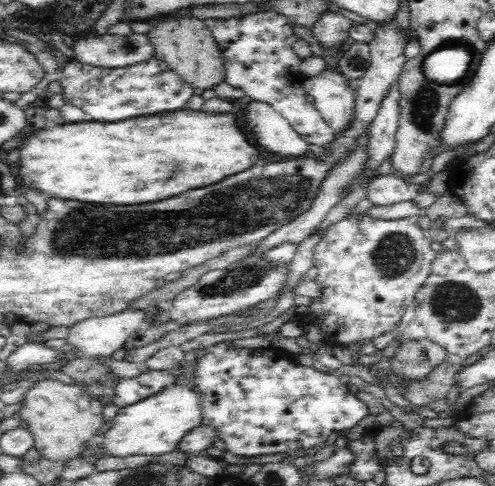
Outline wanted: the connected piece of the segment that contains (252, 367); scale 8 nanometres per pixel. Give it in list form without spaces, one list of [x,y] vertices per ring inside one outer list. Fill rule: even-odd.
[[[224,340],[217,344],[204,347],[203,350],[196,352],[196,368],[194,368],[193,378],[190,380],[194,382],[196,387],[204,393],[204,420],[203,424],[214,427],[220,431],[220,440],[223,442],[226,451],[236,454],[236,456],[262,456],[267,454],[274,454],[277,452],[290,452],[298,449],[309,449],[324,443],[326,438],[332,432],[338,432],[344,429],[350,429],[357,425],[366,415],[369,415],[368,404],[356,398],[354,394],[349,391],[349,385],[341,383],[338,377],[324,372],[320,372],[320,368],[313,368],[302,366],[292,359],[292,353],[282,350],[281,348],[262,347],[262,348],[244,348],[244,346],[236,346],[232,340]]]

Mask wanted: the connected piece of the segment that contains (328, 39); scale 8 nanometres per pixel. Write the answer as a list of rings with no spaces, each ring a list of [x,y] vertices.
[[[328,11],[320,16],[320,20],[316,20],[311,31],[324,48],[324,52],[332,52],[332,48],[341,48],[353,24],[340,13]]]

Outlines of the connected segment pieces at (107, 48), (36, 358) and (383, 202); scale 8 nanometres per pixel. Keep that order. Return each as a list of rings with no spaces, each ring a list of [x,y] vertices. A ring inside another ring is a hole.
[[[147,33],[104,34],[73,40],[75,60],[100,68],[124,68],[154,58],[154,46]]]
[[[27,340],[19,346],[6,359],[6,366],[12,372],[19,372],[29,366],[40,366],[40,364],[54,364],[58,360],[65,358],[65,352],[46,346],[43,342]]]
[[[395,174],[372,178],[366,188],[366,196],[374,206],[391,206],[405,201],[414,201],[418,186],[408,184]]]

